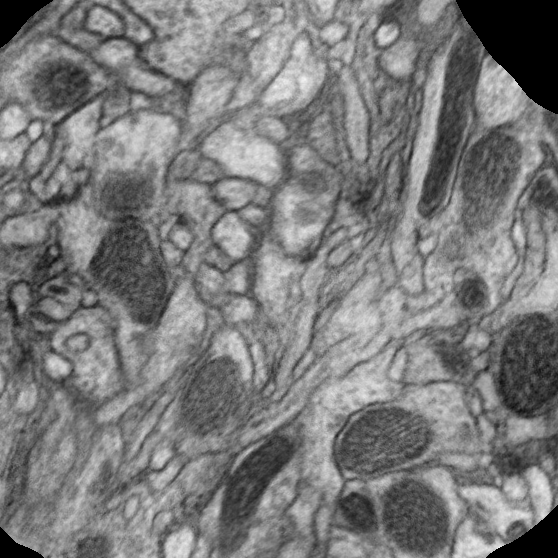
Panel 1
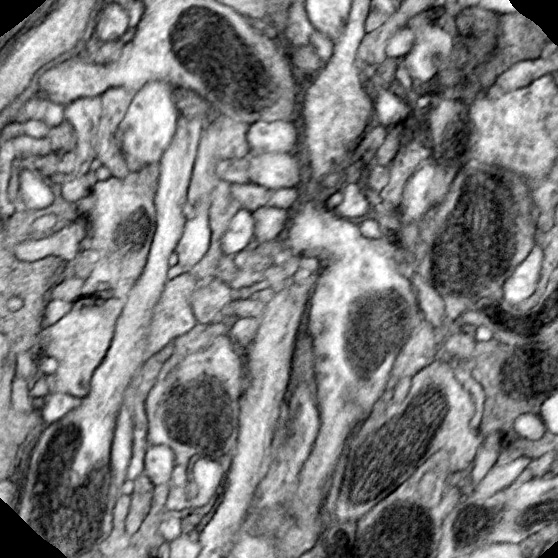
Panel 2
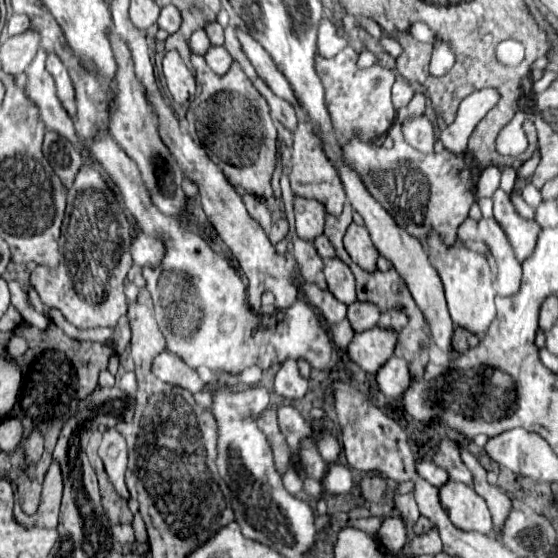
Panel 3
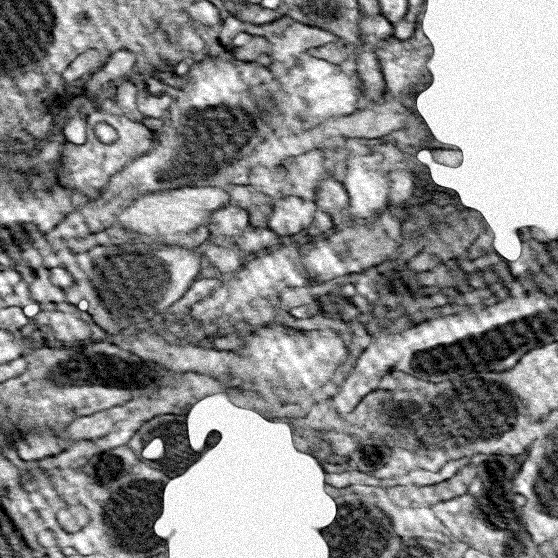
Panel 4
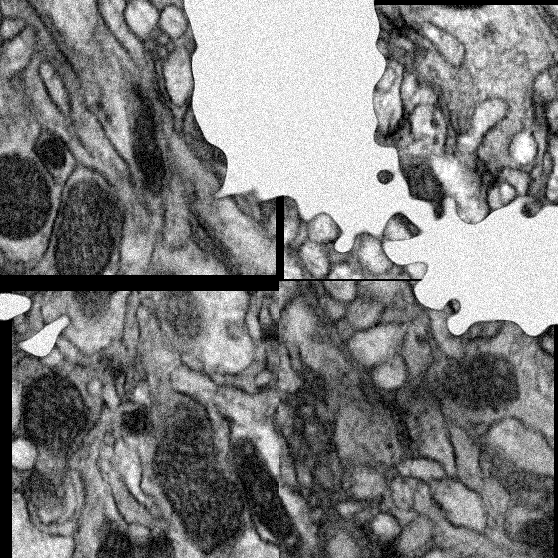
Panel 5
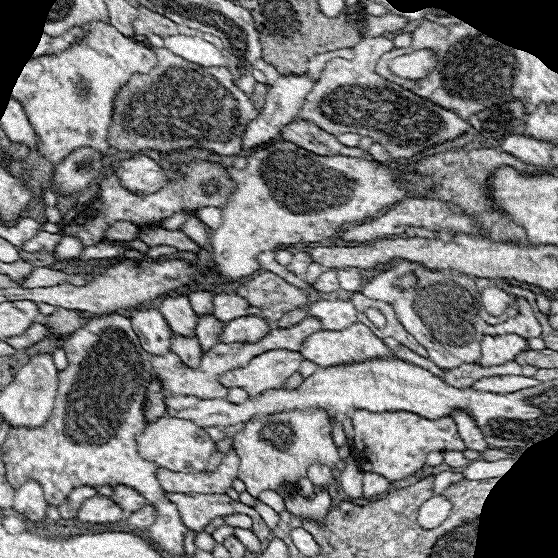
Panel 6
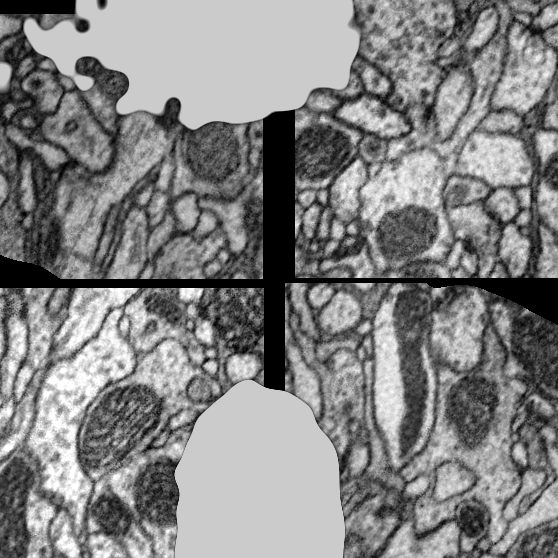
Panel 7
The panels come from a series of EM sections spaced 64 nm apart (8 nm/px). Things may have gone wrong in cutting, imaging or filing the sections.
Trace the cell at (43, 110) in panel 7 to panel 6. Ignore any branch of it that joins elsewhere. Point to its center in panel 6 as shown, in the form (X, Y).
(321, 477)

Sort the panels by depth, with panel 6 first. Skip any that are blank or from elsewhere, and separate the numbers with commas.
6, 2, 3, 5, 4, 1, 7

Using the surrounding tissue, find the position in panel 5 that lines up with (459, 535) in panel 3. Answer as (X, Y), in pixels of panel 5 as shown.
(450, 530)

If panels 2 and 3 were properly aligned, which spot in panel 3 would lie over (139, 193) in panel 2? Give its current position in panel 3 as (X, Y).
(432, 234)

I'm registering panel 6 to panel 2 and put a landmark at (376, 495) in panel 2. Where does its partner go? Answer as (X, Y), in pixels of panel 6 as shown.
(436, 114)

